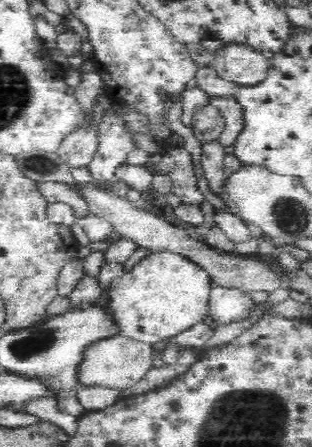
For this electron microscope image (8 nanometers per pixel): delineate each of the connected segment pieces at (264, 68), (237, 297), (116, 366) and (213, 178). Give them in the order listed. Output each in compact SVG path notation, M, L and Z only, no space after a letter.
M231 43L216 51L211 65L216 74L240 87L255 87L267 77L269 59L244 45Z
M213 286L208 316L218 326L240 322L252 314L256 304L244 291Z
M124 335L103 340L92 346L80 370L80 386L106 386L120 392L132 388L153 368L152 347L148 343L134 340Z
M210 140L201 143L201 164L204 177L209 182L209 188L218 194L226 176L223 172L223 160L226 156L225 145L219 140Z

